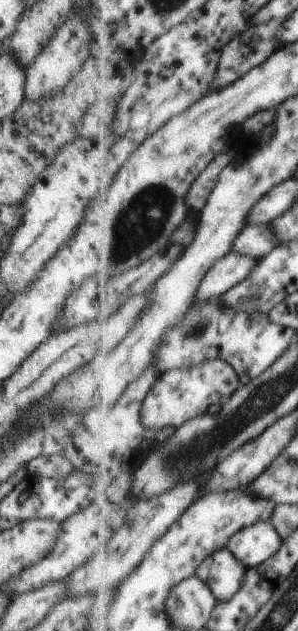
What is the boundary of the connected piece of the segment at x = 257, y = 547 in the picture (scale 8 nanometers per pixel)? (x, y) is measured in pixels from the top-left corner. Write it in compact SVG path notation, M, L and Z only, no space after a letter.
M258 521L240 529L228 541L227 549L248 569L269 561L282 548L282 541L271 521Z

